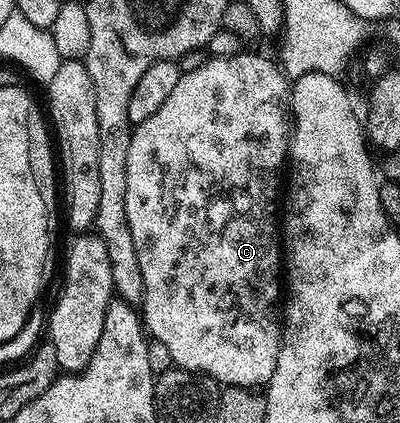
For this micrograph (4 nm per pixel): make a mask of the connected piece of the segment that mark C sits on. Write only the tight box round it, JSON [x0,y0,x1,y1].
[127,53,291,389]

